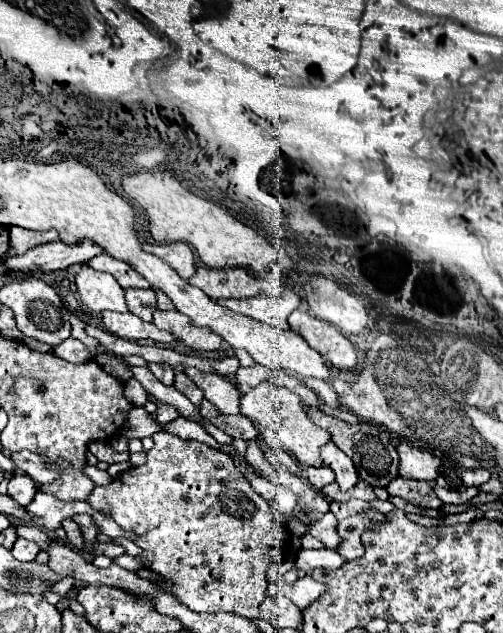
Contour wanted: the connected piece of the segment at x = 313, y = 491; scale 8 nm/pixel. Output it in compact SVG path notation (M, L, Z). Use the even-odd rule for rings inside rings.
M280 471L278 477L282 479L282 485L286 485L296 495L294 515L306 527L310 527L324 513L328 513L328 499L320 489L312 487L306 479L302 479L302 477L298 477L298 475L290 473L290 471Z

